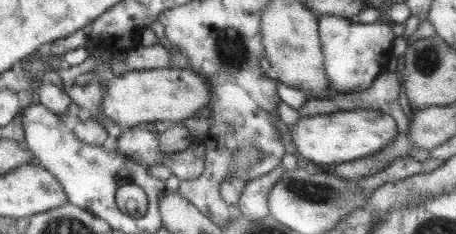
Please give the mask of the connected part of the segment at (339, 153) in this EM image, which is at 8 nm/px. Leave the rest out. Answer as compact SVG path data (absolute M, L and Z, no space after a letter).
M355 108L331 114L301 117L289 126L291 140L303 158L325 167L372 155L395 138L397 123L381 109Z

